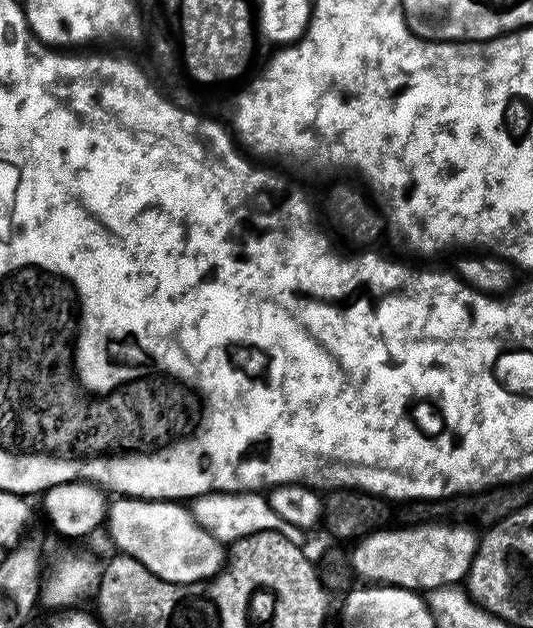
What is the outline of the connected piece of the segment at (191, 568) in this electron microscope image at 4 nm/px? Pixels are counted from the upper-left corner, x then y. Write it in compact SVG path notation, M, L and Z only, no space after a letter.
M117 500L113 504L112 501L107 508L107 528L109 524L116 551L147 566L151 574L169 584L192 586L221 576L227 564L227 552L222 542L196 521L188 507L177 502L168 503Z

